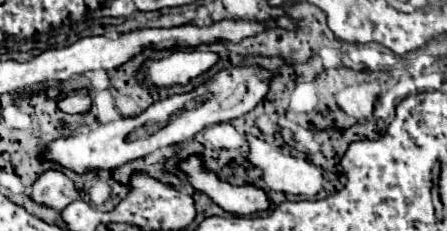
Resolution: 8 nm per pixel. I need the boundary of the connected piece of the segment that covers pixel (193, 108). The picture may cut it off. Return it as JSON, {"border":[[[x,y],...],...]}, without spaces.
{"border":[[[241,65],[217,71],[211,79],[201,83],[189,93],[171,95],[167,99],[155,101],[143,113],[135,117],[117,119],[111,123],[103,123],[93,129],[79,131],[77,135],[67,135],[55,139],[45,149],[45,159],[59,163],[63,167],[73,169],[75,173],[85,173],[87,169],[115,169],[125,165],[127,161],[145,157],[161,147],[183,143],[195,137],[209,125],[233,121],[245,113],[249,113],[269,91],[269,83],[275,73],[255,65]]]}

